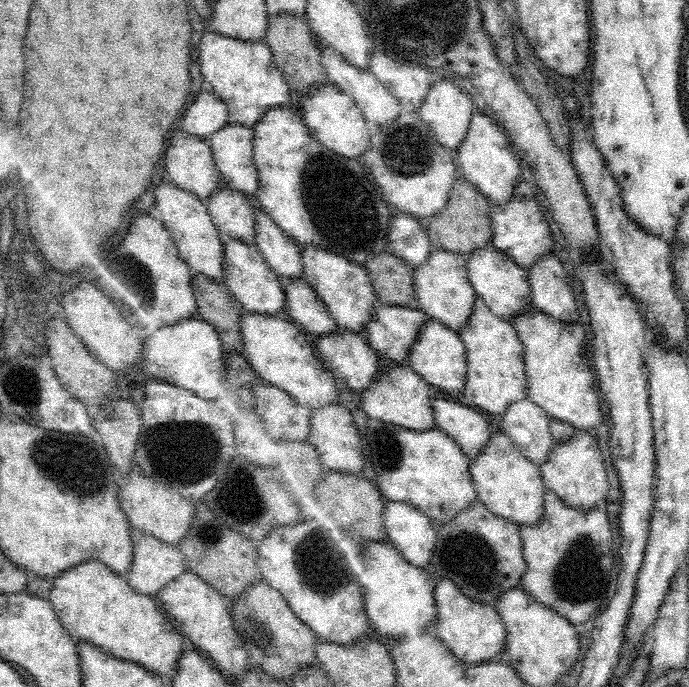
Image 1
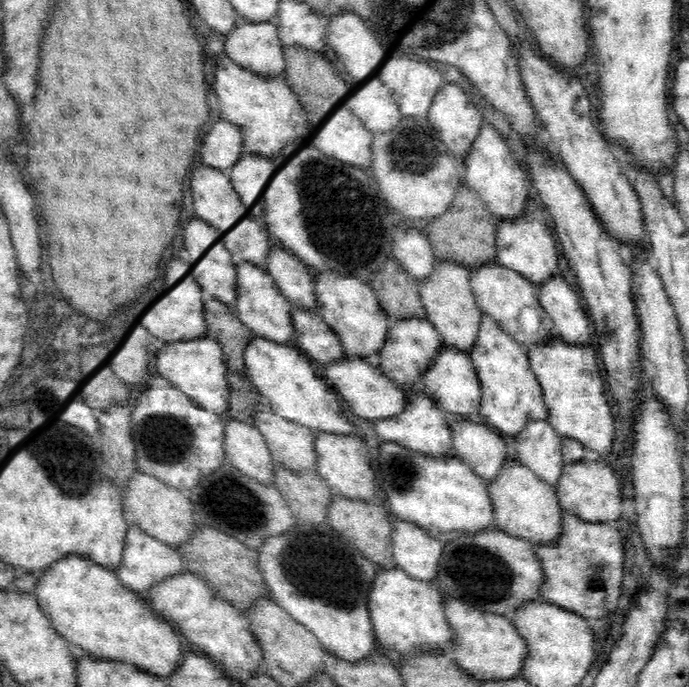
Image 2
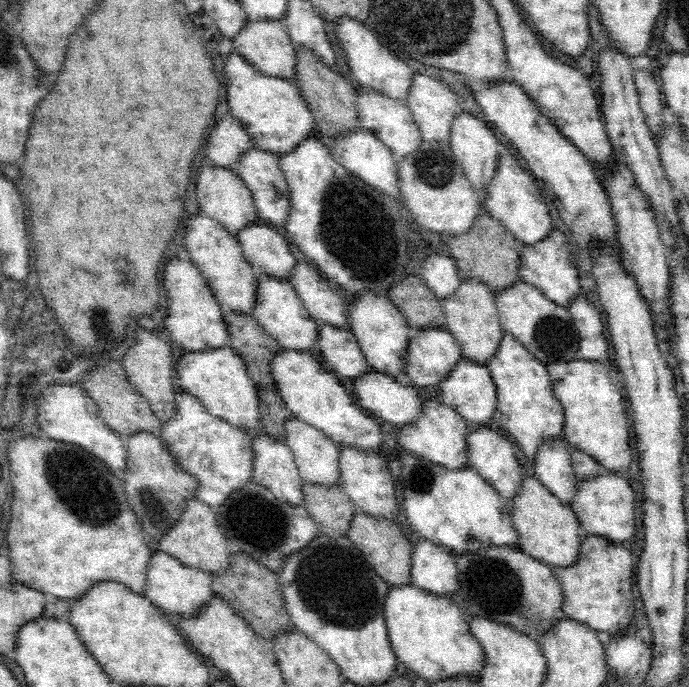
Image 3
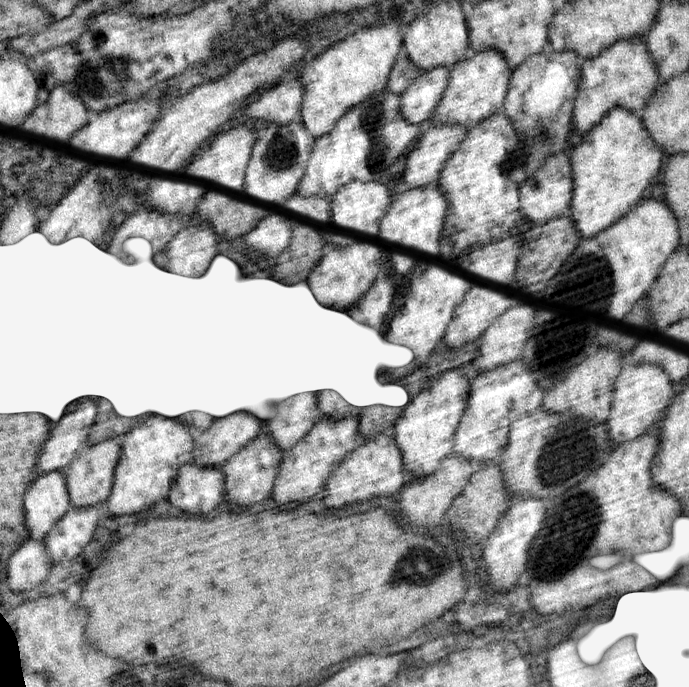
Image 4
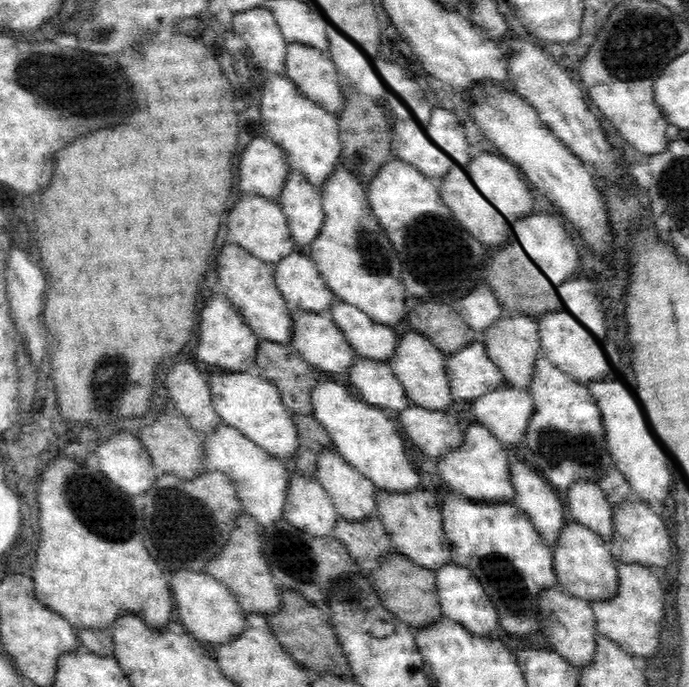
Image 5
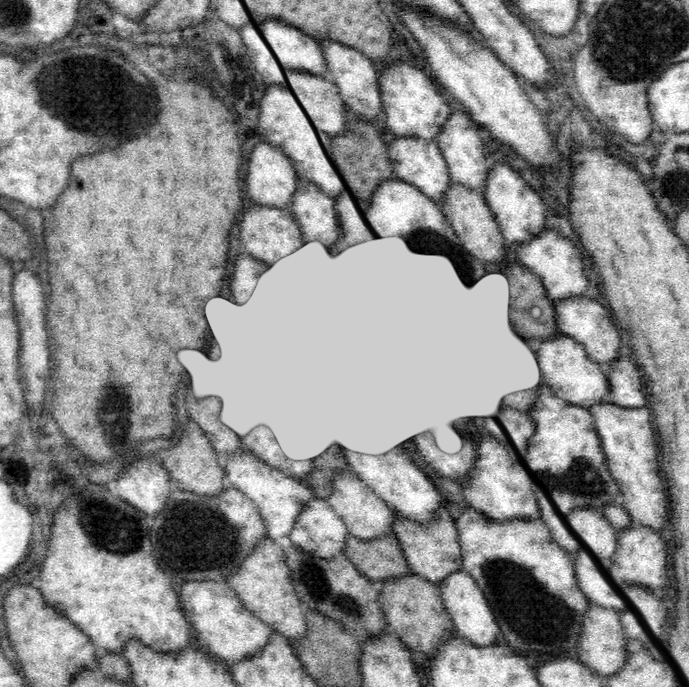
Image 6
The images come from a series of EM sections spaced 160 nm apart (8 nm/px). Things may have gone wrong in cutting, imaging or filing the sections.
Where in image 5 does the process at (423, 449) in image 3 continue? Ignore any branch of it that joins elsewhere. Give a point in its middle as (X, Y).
(480, 468)

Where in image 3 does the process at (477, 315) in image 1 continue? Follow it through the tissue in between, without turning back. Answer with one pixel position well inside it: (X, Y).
(524, 406)

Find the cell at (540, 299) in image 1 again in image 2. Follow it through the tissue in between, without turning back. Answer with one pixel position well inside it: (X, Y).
(569, 321)

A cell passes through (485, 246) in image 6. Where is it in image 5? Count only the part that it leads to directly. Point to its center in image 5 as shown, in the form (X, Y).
(465, 190)

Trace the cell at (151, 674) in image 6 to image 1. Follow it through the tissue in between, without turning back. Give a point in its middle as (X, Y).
(97, 605)

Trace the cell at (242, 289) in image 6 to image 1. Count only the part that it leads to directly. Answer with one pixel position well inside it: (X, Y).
(186, 217)

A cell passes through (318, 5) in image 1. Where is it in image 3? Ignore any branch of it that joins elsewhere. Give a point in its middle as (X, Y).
(369, 60)

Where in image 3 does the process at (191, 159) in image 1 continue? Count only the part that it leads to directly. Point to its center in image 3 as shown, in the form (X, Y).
(222, 195)

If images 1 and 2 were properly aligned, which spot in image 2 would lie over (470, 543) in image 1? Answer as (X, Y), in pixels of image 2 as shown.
(470, 546)

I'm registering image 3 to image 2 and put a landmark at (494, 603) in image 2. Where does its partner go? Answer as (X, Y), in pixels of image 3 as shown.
(498, 607)

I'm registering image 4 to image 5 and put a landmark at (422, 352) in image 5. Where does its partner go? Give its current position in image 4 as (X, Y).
(341, 254)

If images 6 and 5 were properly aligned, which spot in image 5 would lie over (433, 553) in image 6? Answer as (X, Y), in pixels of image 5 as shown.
(436, 555)

